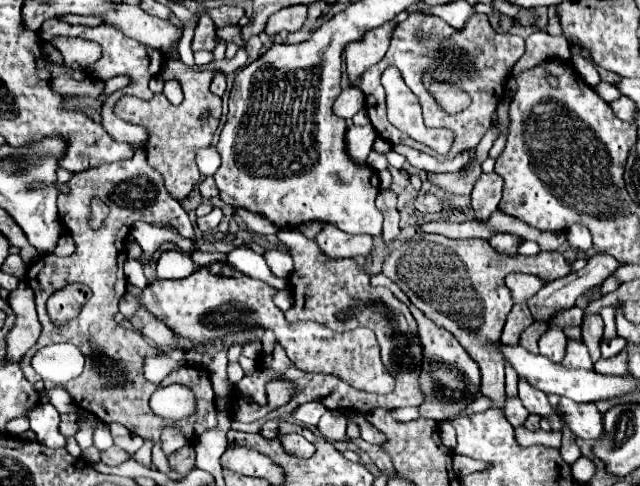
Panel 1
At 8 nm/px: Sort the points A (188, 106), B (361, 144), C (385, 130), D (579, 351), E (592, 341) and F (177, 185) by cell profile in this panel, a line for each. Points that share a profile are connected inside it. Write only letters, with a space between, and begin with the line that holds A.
A F
B
C
D
E

